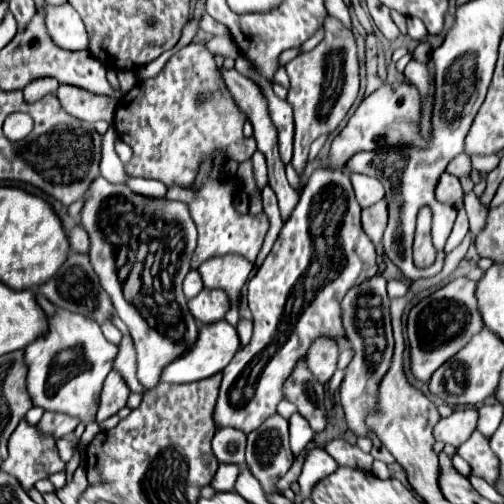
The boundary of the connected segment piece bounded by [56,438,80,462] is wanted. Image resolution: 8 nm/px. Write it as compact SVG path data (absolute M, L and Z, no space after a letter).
M60 438L56 444L58 444L60 458L62 458L64 462L68 462L68 460L74 456L74 452L76 452L76 446L74 446L74 444L80 444L80 442L72 442L72 440L68 440L68 438Z

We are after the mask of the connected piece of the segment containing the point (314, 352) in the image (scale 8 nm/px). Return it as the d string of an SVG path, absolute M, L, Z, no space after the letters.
M320 338L312 344L306 364L308 364L308 370L316 376L316 380L320 384L326 384L332 378L332 374L336 372L338 354L340 354L340 346L336 344L336 340Z

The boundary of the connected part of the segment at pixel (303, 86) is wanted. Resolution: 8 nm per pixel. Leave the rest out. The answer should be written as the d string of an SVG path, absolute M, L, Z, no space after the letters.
M328 16L328 30L324 40L314 50L304 52L296 56L292 62L288 62L286 72L290 76L290 90L286 100L294 106L294 122L296 122L292 166L302 176L308 162L310 144L318 136L334 132L358 96L360 76L358 76L356 40L352 30L348 30L334 16Z

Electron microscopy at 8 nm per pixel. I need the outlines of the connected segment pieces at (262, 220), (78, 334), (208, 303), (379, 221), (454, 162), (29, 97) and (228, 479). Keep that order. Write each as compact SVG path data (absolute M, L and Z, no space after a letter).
M202 160L196 180L190 186L170 186L166 200L180 200L184 204L188 204L190 208L190 216L198 228L198 246L192 254L190 260L190 268L196 270L198 264L202 264L208 258L214 256L224 256L224 254L240 254L246 260L254 262L260 246L264 242L264 236L268 232L268 216L264 212L252 216L252 214L240 214L234 206L234 196L238 194L240 186L238 182L232 180L214 180L210 178L214 164L210 160Z
M56 310L56 314L48 318L48 332L26 346L28 394L34 406L78 416L80 422L88 424L96 416L96 400L116 354L118 346L104 338L96 320L76 316L76 312Z
M204 288L198 296L188 300L188 308L200 324L212 324L212 322L224 320L230 308L230 302L228 302L226 292Z
M380 200L378 204L362 210L362 228L374 244L382 242L386 224L388 224L388 202L386 200Z
M452 158L450 160L450 164L446 166L446 172L450 172L450 174L454 174L454 176L464 176L464 174L470 174L470 158Z
M40 78L40 80L30 82L24 88L24 98L26 98L26 102L34 102L38 98L44 98L48 94L54 94L56 88L58 88L58 82L54 78Z
M220 464L216 476L212 478L210 486L216 492L232 492L234 490L234 482L239 476L240 470L238 465L235 464Z

